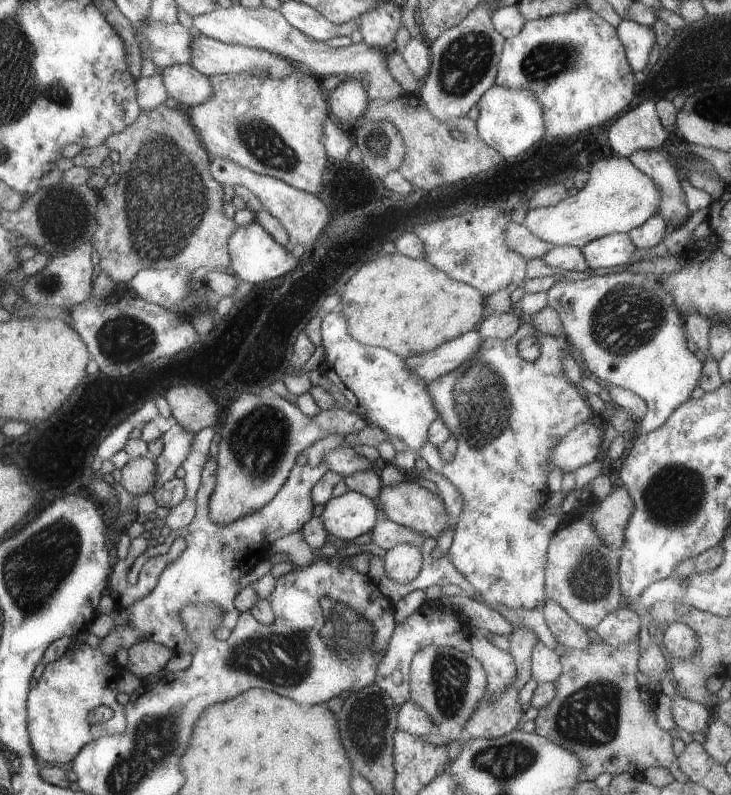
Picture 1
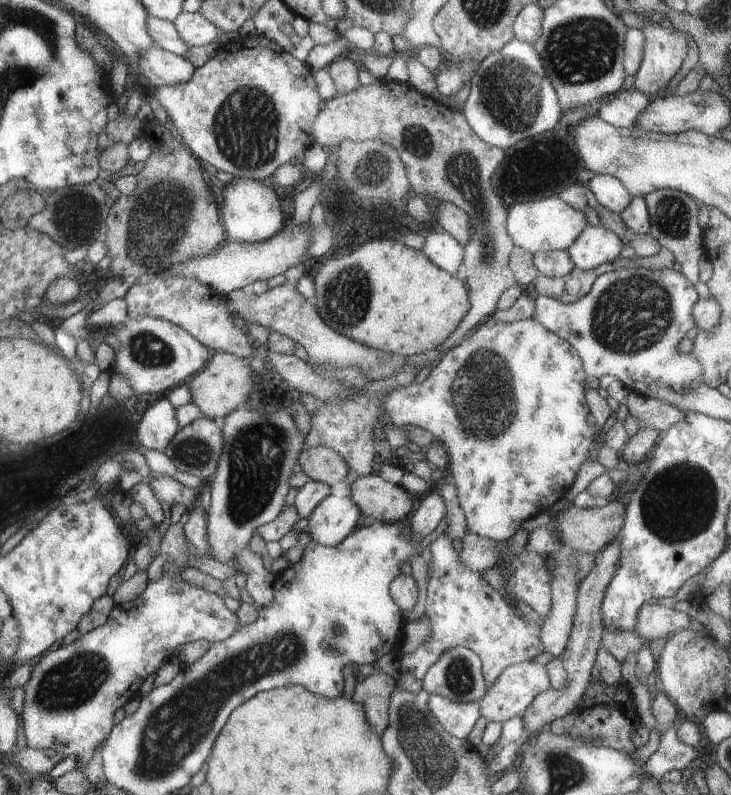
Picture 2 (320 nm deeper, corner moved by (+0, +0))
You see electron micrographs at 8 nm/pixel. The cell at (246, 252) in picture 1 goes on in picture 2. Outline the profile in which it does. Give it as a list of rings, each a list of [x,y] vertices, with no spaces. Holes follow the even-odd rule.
[[[235,178],[222,189],[222,208],[224,229],[227,230],[229,241],[264,242],[279,235],[284,226],[284,216],[280,210],[280,198],[276,192],[260,180]]]

